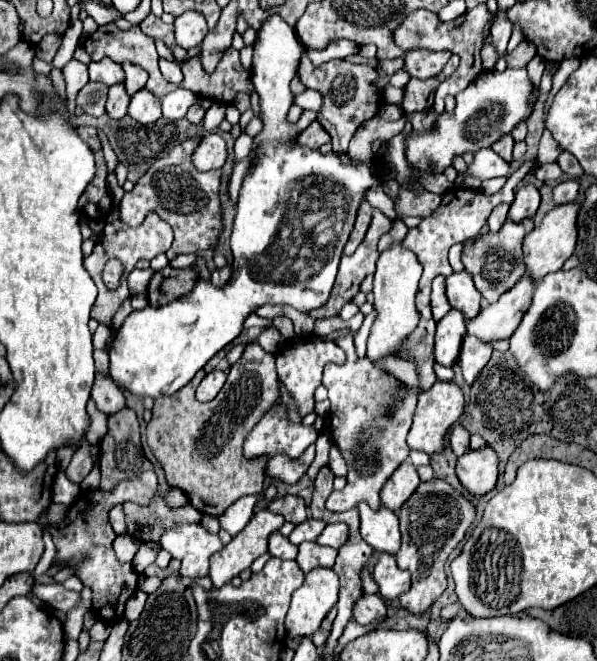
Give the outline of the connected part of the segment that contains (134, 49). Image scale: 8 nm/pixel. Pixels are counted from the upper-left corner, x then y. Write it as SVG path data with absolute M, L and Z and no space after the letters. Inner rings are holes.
M115 23L103 25L103 27L99 27L93 35L89 35L89 37L85 39L83 47L85 47L85 51L91 55L93 61L101 61L101 59L109 57L109 59L113 59L113 61L119 63L119 65L125 63L125 61L131 61L131 63L141 65L141 67L149 73L147 89L149 89L155 97L159 97L159 99L165 97L169 91L173 91L173 85L167 83L167 81L163 79L163 75L161 75L161 71L159 71L159 67L157 67L157 51L155 51L155 43L153 43L153 39L147 37L145 33L141 33L139 25L131 27L129 31L121 31L121 29L117 29Z

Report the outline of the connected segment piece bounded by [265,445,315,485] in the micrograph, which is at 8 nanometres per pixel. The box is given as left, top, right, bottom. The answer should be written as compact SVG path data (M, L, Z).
M313 445L309 449L305 449L305 453L295 461L285 459L283 455L269 457L269 461L265 465L265 475L271 477L271 479L279 479L287 485L295 485L307 473L307 467L311 465L313 457L315 457L315 447Z

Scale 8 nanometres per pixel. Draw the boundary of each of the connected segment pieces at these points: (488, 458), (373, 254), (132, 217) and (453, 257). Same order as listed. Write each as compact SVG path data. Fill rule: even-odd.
M485 445L457 459L457 477L471 495L485 495L497 483L497 453Z
M373 211L371 227L363 239L363 243L357 247L353 255L343 255L337 281L333 285L333 293L329 295L329 301L321 305L321 309L313 309L309 317L313 319L325 319L325 317L337 317L341 313L341 307L351 301L359 293L359 283L365 279L365 275L375 273L375 263L379 257L377 241L379 237L391 229L391 221L381 213Z
M203 135L193 137L189 141L179 143L167 157L155 161L149 171L139 179L131 193L125 193L119 203L121 221L137 227L149 211L155 211L163 221L173 227L175 239L171 249L167 251L167 259L173 261L181 253L199 253L205 249L213 249L213 259L217 268L223 267L227 261L217 251L219 233L223 231L221 223L221 201L219 201L219 185L221 185L221 169L201 173L195 169L191 155L193 149L201 143Z
M461 243L453 245L453 249L449 249L449 265L451 265L455 271L461 271L461 269L463 269L463 263L461 263L461 249L463 249Z

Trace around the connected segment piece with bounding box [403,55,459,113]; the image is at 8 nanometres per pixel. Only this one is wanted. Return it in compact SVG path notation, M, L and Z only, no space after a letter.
M453 55L447 65L443 67L443 71L435 77L429 79L411 79L405 87L405 99L403 99L403 109L407 113L413 111L429 111L433 107L433 97L435 97L435 89L439 87L439 83L449 77L449 73L453 73L459 65L459 57Z

